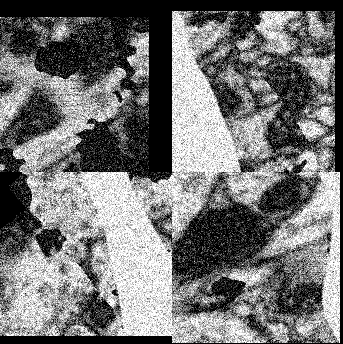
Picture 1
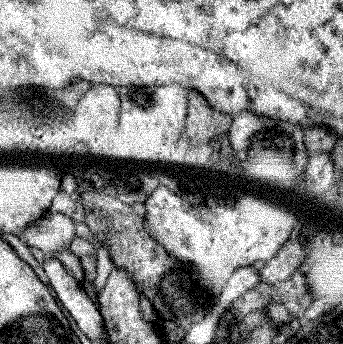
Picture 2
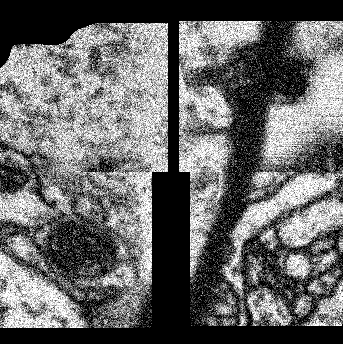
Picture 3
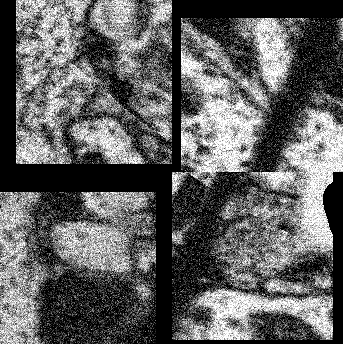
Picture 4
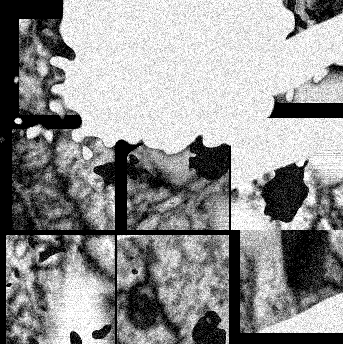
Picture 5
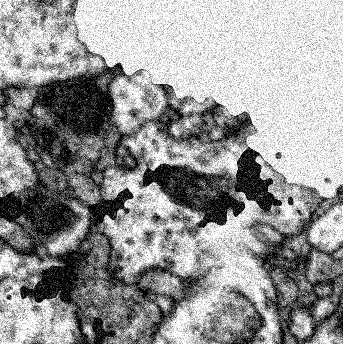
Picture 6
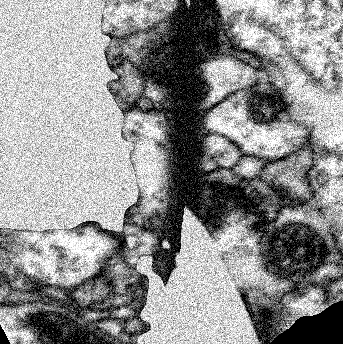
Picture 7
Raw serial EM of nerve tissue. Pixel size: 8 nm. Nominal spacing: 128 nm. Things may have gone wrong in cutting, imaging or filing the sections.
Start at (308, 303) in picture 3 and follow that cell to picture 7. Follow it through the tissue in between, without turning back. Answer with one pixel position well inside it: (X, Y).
(115, 329)

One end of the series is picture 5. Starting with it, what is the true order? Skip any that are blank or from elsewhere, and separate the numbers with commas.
5, 1, 2, 7, 4, 6, 3

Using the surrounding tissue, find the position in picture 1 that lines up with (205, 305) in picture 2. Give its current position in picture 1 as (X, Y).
(310, 76)

